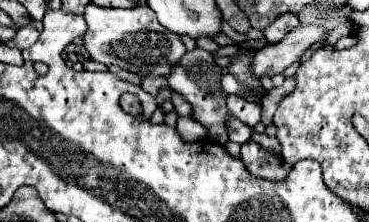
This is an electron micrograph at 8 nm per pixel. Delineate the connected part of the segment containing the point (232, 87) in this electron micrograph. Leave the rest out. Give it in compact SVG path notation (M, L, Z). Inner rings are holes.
M225 74L225 76L223 76L223 90L227 90L227 94L237 94L237 96L243 94L241 84L239 84L231 74Z

